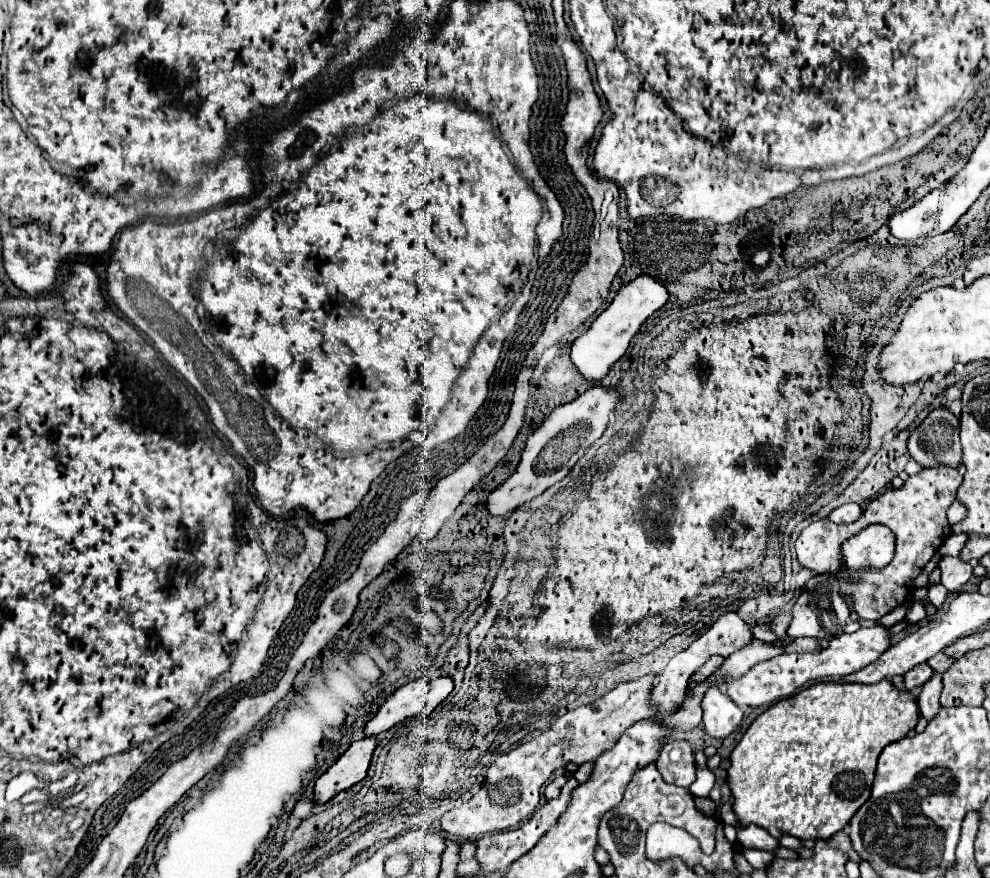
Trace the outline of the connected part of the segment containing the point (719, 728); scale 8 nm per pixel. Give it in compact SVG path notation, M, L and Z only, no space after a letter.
M708 688L702 698L704 728L714 738L726 738L742 720L742 710L718 688Z

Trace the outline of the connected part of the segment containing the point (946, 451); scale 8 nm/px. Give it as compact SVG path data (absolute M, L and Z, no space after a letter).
M932 410L908 438L910 456L922 466L944 464L956 468L962 462L958 432L960 422L954 414L950 414L950 410Z

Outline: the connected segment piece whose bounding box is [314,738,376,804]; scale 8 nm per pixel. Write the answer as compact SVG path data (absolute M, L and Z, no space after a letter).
M362 738L358 742L352 742L348 750L316 780L314 802L326 804L338 792L360 782L368 772L374 748L376 748L374 738Z

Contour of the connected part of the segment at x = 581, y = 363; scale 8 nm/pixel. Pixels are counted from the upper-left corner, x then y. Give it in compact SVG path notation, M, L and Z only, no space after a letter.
M642 274L638 278L634 278L632 282L624 284L616 298L610 302L610 306L592 322L592 326L574 340L572 344L572 352L570 352L570 358L572 358L572 364L578 368L578 372L582 374L582 378L586 382L600 382L602 378L606 378L608 370L612 368L612 364L616 360L620 360L632 340L632 336L640 330L640 324L652 314L656 312L658 308L662 308L668 300L668 292L666 288L656 282L654 278Z

